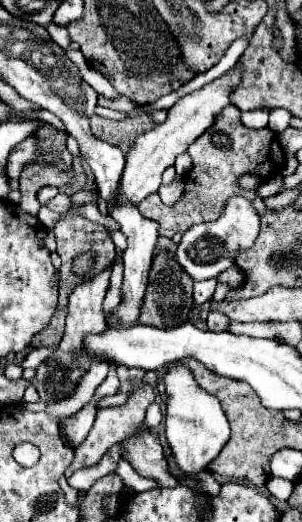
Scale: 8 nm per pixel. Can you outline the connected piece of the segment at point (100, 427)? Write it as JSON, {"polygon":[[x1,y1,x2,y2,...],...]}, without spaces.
{"polygon":[[139,384,133,394,129,394,129,400,123,404,123,406,117,406,117,408,105,408,105,410,99,410,97,412,97,418,95,418,95,424,89,432,89,436,81,442,81,446,75,448,75,458,71,462,71,466,65,470,65,476,69,478,73,472,77,472,79,468,87,468,87,466,95,466,103,454,113,446,113,444,119,444,123,442,125,438,129,438,135,430,137,430,137,424,141,424,145,420,145,410,149,404,155,402,155,392,151,390,151,386,143,386]]}

